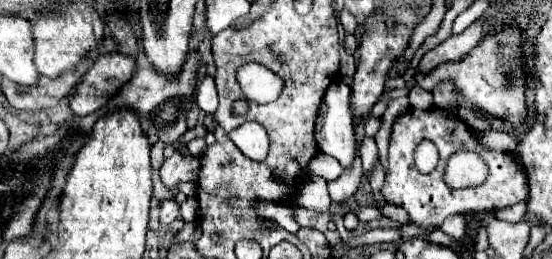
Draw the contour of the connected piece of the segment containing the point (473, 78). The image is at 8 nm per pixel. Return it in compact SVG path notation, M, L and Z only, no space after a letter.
M506 29L506 31L498 31L494 35L486 35L480 41L480 45L476 45L462 61L444 63L426 75L416 73L416 81L426 91L432 91L442 81L454 81L456 93L462 95L470 105L482 109L490 117L506 119L514 125L520 125L528 117L526 73L524 73L520 37L522 37L522 33L518 29Z

